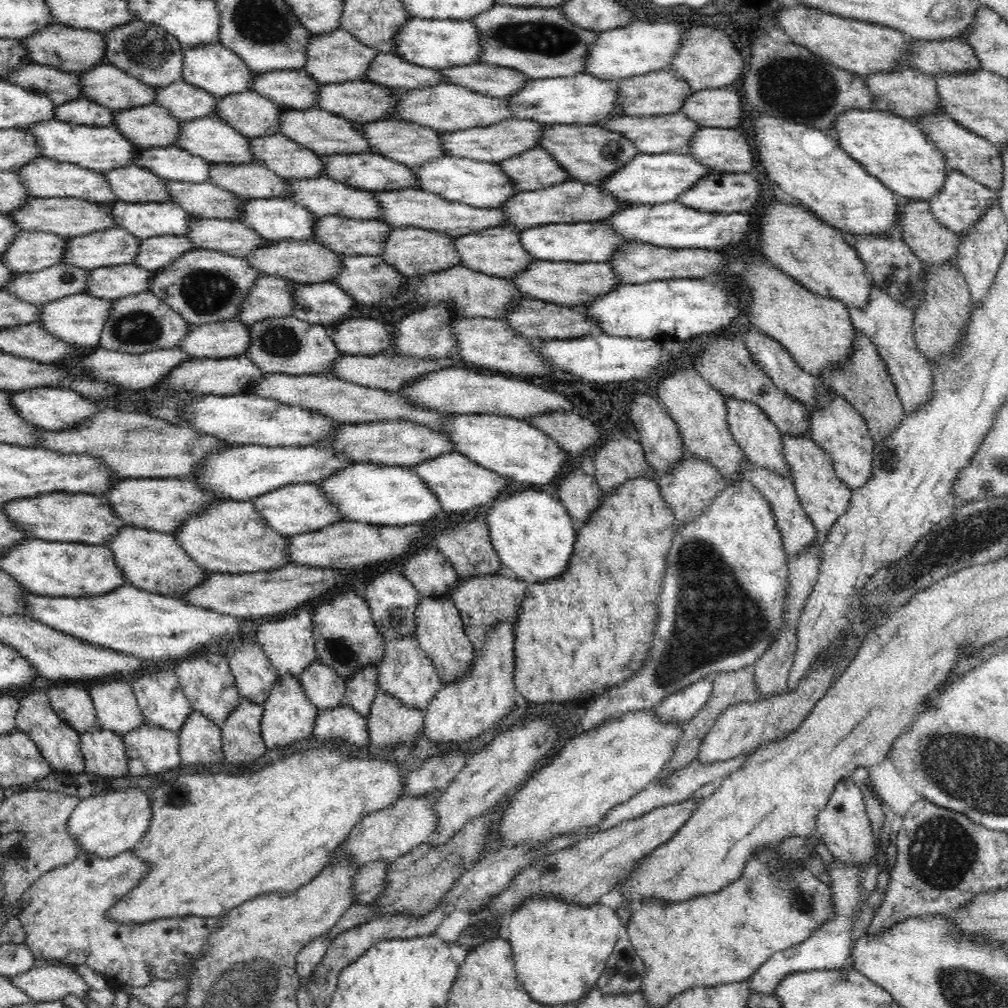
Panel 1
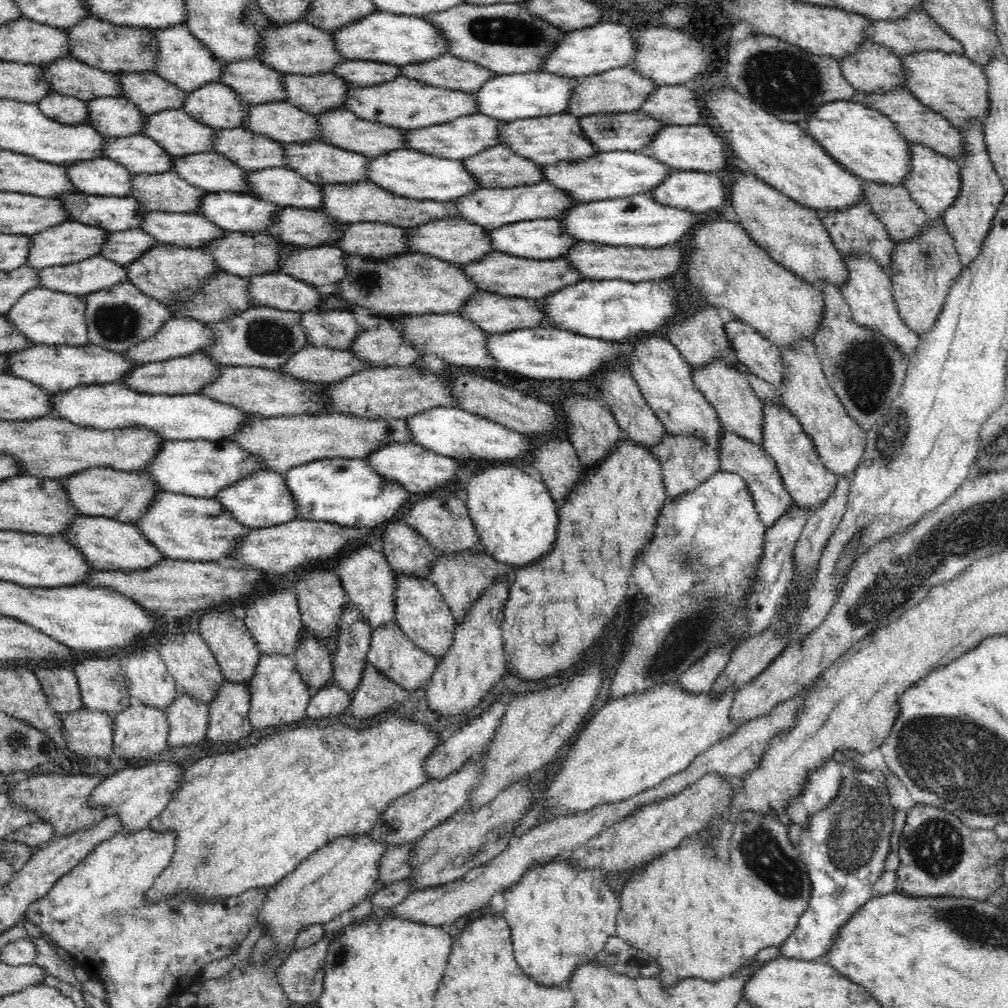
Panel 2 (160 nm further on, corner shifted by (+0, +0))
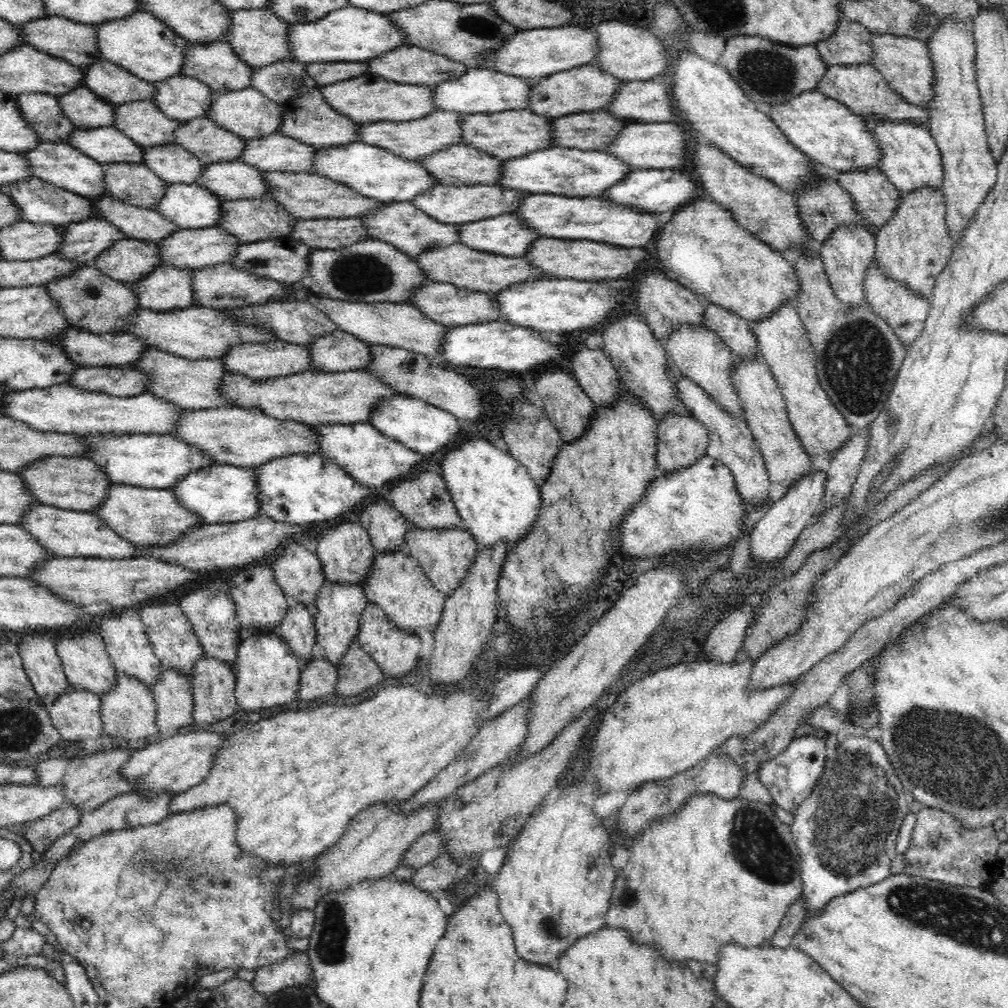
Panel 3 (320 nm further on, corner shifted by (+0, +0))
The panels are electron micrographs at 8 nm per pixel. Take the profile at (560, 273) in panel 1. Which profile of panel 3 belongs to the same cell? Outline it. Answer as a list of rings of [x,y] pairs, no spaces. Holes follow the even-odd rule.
[[[462,243],[449,244],[444,248],[428,249],[422,254],[413,256],[412,259],[419,264],[420,268],[423,268],[424,274],[430,280],[450,283],[458,288],[467,288],[474,292],[478,291],[488,294],[530,279],[548,277],[539,268],[535,268],[524,256],[495,255],[494,253],[470,248]]]

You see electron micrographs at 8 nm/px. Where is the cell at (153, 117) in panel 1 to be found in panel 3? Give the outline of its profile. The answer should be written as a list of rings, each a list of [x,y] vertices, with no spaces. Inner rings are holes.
[[[84,85],[56,96],[59,107],[76,127],[112,127],[117,105],[100,98]]]

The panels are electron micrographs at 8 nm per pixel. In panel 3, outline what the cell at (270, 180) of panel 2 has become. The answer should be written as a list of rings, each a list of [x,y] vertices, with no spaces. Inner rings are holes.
[[[212,162],[207,164],[199,174],[197,184],[209,190],[212,194],[219,196],[220,200],[236,199],[262,199],[267,198],[269,193],[269,182],[263,175],[265,171],[254,168],[248,164],[238,162]]]

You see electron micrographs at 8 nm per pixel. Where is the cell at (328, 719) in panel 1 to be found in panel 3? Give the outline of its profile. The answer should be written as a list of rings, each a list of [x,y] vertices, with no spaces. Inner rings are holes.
[[[313,656],[301,667],[298,698],[318,700],[336,694],[336,685],[336,666],[332,665],[326,657]]]

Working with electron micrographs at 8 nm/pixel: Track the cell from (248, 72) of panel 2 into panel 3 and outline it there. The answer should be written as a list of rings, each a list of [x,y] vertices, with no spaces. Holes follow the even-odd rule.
[[[227,42],[193,43],[185,48],[182,74],[207,84],[213,91],[239,91],[251,86],[252,66],[240,60]]]

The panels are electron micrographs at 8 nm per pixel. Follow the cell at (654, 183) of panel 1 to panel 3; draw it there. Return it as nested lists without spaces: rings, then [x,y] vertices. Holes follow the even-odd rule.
[[[552,145],[516,158],[503,159],[502,176],[499,186],[514,188],[526,193],[542,193],[567,197],[599,197],[612,185],[625,179],[630,172],[638,169],[628,167],[623,160],[600,151],[583,151],[579,148],[566,148]]]

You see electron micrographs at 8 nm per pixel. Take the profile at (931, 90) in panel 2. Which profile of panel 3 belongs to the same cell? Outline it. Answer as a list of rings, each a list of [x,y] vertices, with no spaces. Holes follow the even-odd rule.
[[[872,33],[871,43],[873,48],[871,65],[906,102],[927,108],[933,95],[931,89],[933,64],[925,41],[892,33]]]

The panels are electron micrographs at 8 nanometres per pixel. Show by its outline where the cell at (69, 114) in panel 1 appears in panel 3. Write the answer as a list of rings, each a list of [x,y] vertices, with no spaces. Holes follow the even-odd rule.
[[[31,92],[17,95],[17,107],[42,141],[60,141],[76,126],[59,107],[56,95]]]

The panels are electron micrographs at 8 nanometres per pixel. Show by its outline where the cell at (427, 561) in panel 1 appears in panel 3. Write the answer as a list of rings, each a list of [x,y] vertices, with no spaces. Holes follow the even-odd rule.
[[[385,496],[368,502],[357,515],[377,551],[404,549],[405,536],[412,524],[391,506]]]

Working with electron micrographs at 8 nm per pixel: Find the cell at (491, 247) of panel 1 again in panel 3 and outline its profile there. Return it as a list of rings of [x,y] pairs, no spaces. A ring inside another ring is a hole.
[[[411,201],[386,203],[375,211],[362,215],[360,219],[365,224],[368,236],[392,244],[410,257],[422,254],[428,249],[460,243],[457,224],[444,224],[434,220]]]

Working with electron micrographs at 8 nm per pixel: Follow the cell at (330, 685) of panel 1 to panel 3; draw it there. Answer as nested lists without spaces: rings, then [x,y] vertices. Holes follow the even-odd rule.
[[[290,603],[279,628],[280,636],[295,652],[301,665],[313,657],[316,644],[317,628],[312,613],[312,609],[302,603]]]

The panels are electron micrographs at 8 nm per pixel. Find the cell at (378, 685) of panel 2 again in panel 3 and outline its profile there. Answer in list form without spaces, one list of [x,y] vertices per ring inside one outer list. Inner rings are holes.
[[[356,641],[350,644],[336,666],[336,694],[356,696],[380,684],[386,677],[377,662]]]

